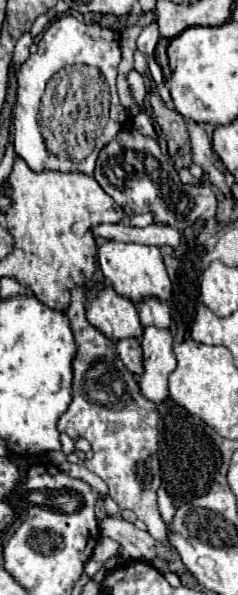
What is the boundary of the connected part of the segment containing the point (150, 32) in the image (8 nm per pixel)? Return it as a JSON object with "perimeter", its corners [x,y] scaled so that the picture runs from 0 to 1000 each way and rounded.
{"perimeter":[[[630,39],[597,49],[588,62],[580,62],[580,86],[605,92],[639,92],[655,76],[664,76],[672,55],[664,55],[664,39]]]}

